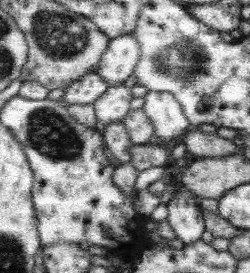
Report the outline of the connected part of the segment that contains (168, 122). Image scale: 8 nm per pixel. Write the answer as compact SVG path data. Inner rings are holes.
M148 91L143 98L142 110L150 118L159 144L171 148L178 140L181 141L186 130L193 128L181 104L170 92Z

